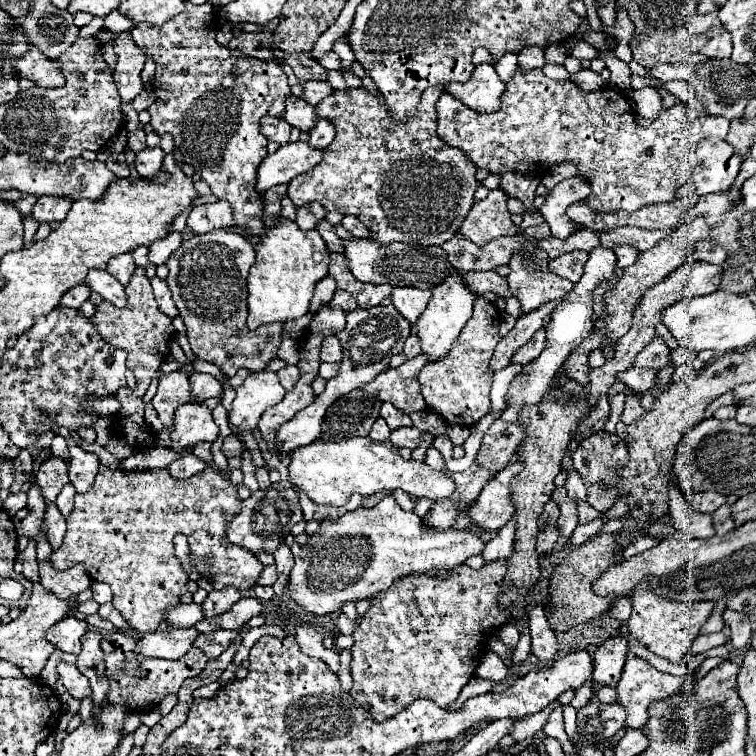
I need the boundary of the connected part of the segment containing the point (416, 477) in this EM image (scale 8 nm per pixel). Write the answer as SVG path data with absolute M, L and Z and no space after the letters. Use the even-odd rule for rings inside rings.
M354 437L350 441L314 441L306 447L298 447L292 451L292 463L288 467L290 481L306 491L306 495L314 503L324 505L344 505L352 493L370 495L380 489L404 489L410 495L426 497L432 501L450 499L456 489L456 483L448 475L448 471L434 471L422 461L402 459L398 447L390 441L372 441L370 437Z

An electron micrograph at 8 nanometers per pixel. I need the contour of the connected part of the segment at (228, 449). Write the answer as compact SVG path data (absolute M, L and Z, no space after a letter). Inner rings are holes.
M230 435L230 437L226 437L226 439L224 439L224 445L222 445L222 453L224 453L226 457L241 457L244 450L244 444L240 443L240 441L238 441L234 435Z

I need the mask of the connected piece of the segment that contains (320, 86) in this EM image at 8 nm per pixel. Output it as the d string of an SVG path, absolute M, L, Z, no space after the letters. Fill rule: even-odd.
M308 81L304 83L304 99L310 103L310 105L318 105L326 95L330 95L334 89L330 87L328 81Z

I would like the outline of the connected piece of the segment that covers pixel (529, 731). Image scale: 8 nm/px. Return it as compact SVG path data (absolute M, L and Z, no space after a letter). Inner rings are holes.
M558 701L552 702L546 708L538 712L538 714L530 714L526 717L516 720L514 727L510 731L510 735L517 741L521 742L528 737L532 737L535 733L540 731L548 721L549 715L556 709L560 703Z

